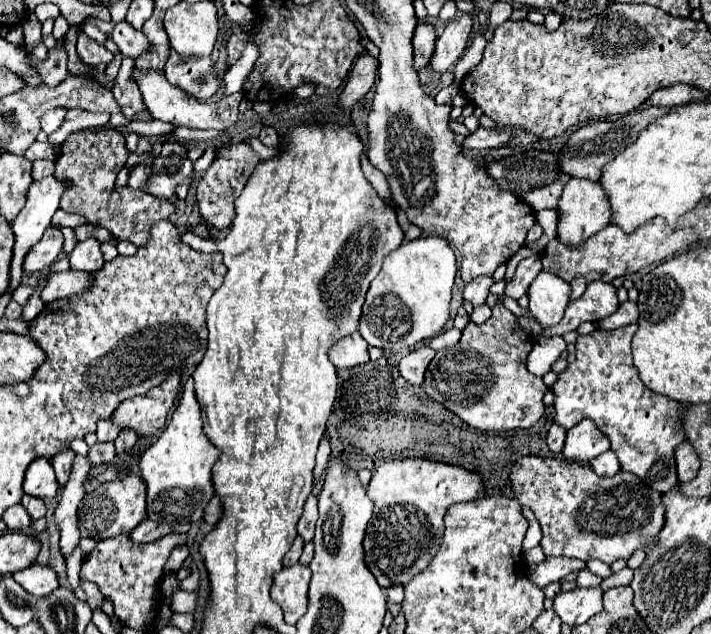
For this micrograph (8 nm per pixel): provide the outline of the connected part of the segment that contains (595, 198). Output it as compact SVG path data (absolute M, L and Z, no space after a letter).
M571 178L565 184L563 194L559 198L559 208L557 208L559 222L557 222L555 238L561 244L565 244L567 248L577 248L579 244L583 244L583 240L587 240L589 236L593 236L595 232L599 232L601 228L605 228L611 222L611 208L607 204L609 202L607 202L607 196L605 196L601 184Z

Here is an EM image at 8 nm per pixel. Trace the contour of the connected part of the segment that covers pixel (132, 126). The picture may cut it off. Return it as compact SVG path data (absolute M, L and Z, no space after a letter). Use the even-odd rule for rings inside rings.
M151 119L148 122L131 120L126 126L115 128L121 134L133 132L148 137L168 134L172 129L173 124L155 119Z

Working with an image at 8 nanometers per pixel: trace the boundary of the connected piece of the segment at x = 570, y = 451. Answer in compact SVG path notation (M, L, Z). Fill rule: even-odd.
M585 418L567 430L567 440L563 448L563 456L575 462L589 462L591 458L609 450L609 440L599 432L593 420Z

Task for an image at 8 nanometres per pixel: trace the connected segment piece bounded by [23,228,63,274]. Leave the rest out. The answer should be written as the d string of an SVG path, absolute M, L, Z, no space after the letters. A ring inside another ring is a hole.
M57 228L45 230L41 242L35 248L31 248L31 252L27 254L27 258L23 262L23 270L27 274L31 274L31 272L39 272L43 268L49 268L61 254L61 248L63 248L63 234Z

